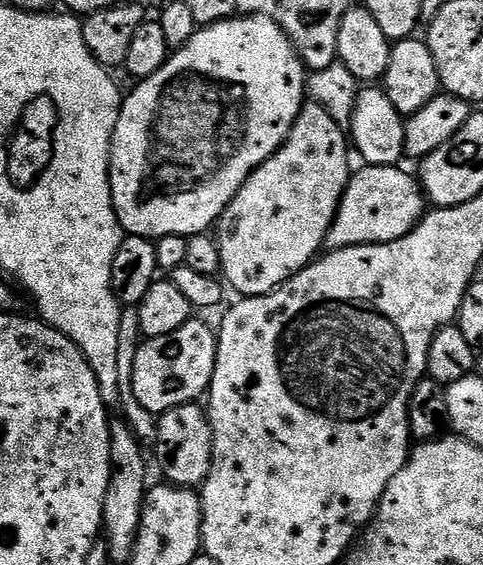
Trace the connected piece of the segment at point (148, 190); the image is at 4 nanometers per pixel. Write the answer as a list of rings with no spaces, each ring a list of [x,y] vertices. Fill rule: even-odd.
[[[232,17],[229,21],[217,21],[196,28],[193,39],[168,56],[167,61],[153,75],[142,78],[131,94],[121,101],[115,134],[111,140],[111,194],[115,204],[115,214],[124,234],[133,237],[158,239],[169,235],[189,238],[199,233],[207,233],[218,222],[227,205],[241,191],[249,175],[261,167],[287,141],[289,131],[305,104],[305,66],[295,44],[285,35],[285,31],[268,17]]]

